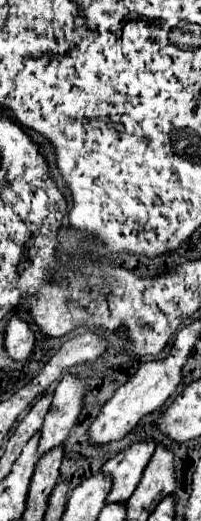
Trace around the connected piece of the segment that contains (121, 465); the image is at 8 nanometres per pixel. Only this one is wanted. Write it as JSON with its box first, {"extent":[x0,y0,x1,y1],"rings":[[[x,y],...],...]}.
{"extent":[101,440,153,502],"rings":[[[137,440],[103,464],[101,470],[113,478],[113,490],[109,492],[107,502],[125,502],[135,492],[153,450],[153,440]]]}

